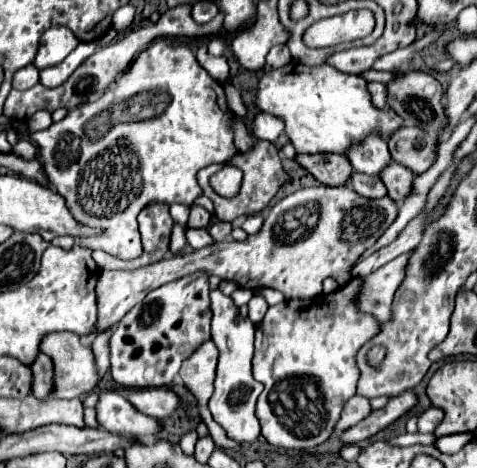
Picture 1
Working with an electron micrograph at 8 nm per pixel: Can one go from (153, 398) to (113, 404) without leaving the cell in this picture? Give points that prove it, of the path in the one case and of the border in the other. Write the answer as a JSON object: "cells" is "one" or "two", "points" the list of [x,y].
{"cells":"two","points":[[128,398],[130,403],[140,413],[164,421]]}

